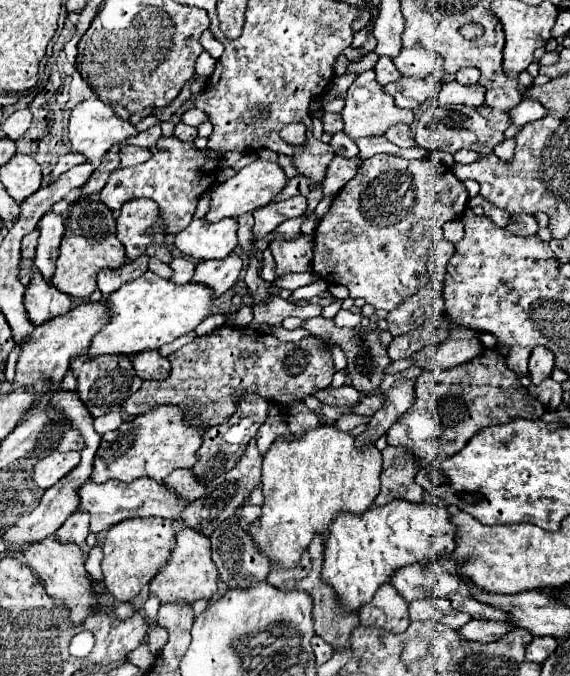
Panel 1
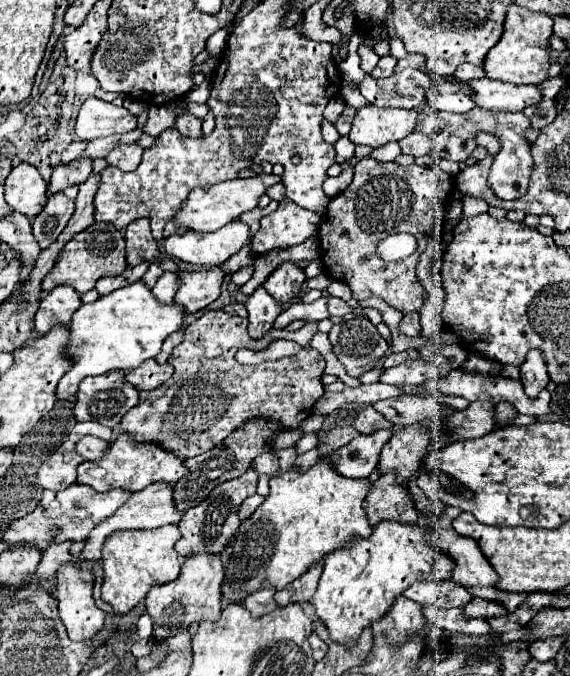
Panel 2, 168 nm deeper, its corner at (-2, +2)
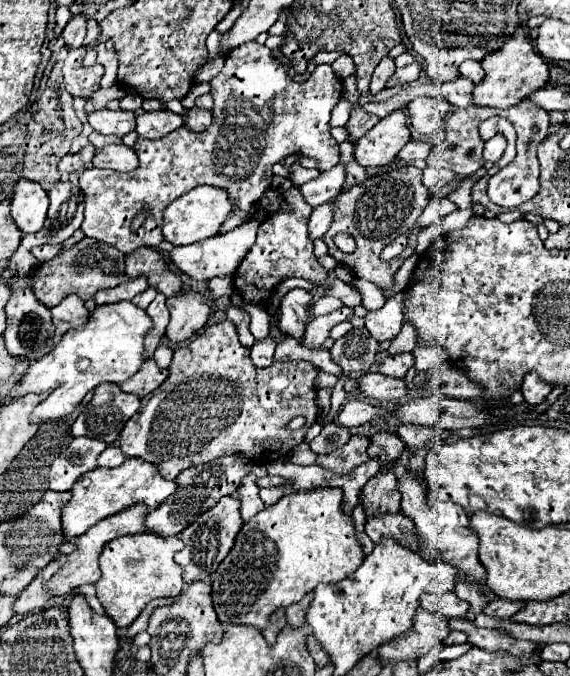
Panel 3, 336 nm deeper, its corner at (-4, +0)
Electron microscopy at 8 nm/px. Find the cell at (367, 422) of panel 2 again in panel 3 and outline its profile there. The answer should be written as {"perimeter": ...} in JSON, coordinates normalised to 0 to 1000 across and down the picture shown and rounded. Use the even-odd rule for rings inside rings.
{"perimeter":[[[661,639],[651,645],[651,657],[644,663],[644,672],[668,678],[668,695],[675,695],[693,686],[693,680],[704,675],[707,666],[711,666],[711,654],[696,642]]]}

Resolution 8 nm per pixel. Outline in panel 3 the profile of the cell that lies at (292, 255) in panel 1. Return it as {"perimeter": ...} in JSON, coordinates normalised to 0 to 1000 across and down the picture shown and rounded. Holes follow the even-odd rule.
{"perimeter":[[[514,426],[493,441],[486,470],[489,470],[489,485],[496,488],[496,494],[507,494],[507,497],[518,497],[521,503],[528,503],[535,482],[542,476],[546,444],[549,444],[549,438],[528,426]]]}

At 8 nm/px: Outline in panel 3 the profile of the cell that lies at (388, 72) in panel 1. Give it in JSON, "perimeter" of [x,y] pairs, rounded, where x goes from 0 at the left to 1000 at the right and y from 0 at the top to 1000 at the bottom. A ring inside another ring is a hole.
{"perimeter":[[[675,83],[675,86],[665,92],[665,98],[658,101],[658,107],[654,107],[647,136],[651,136],[651,139],[658,139],[658,136],[665,136],[668,130],[675,130],[679,118],[689,112],[689,107],[693,107],[693,92],[689,92],[689,86]]]}

